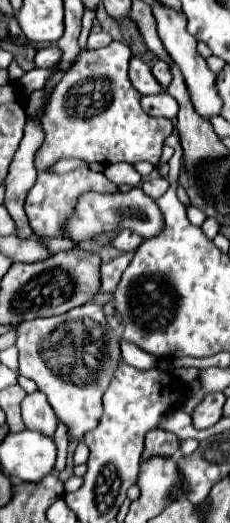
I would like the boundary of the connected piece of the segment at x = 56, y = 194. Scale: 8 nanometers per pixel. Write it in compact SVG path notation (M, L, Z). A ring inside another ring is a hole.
M76 168L68 174L50 174L50 172L38 172L36 184L30 188L28 196L26 196L26 216L30 222L30 228L34 232L36 238L39 237L64 237L63 222L58 223L57 228L51 230L51 221L65 221L72 215L80 196L84 192L100 192L100 194L114 194L118 192L118 186L114 182L110 182L102 172L92 172L90 168Z

